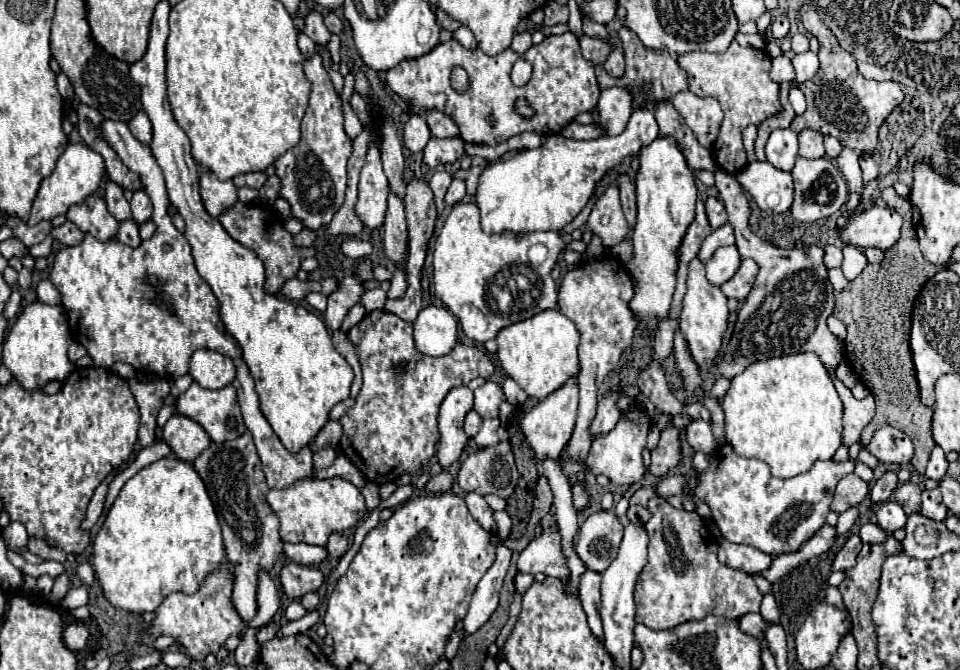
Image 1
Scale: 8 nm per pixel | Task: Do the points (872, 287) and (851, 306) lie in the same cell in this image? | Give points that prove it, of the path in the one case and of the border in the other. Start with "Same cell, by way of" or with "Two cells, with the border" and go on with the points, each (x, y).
Same cell, by way of (857, 292)

